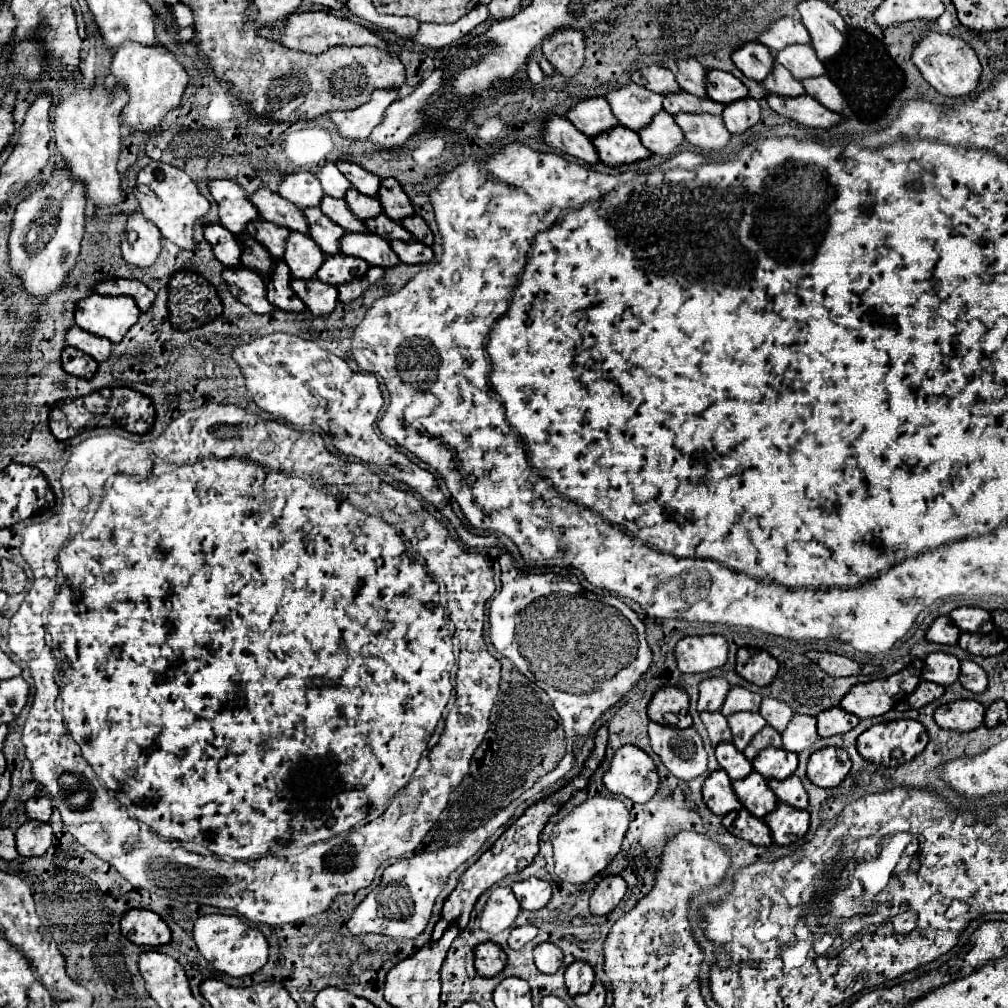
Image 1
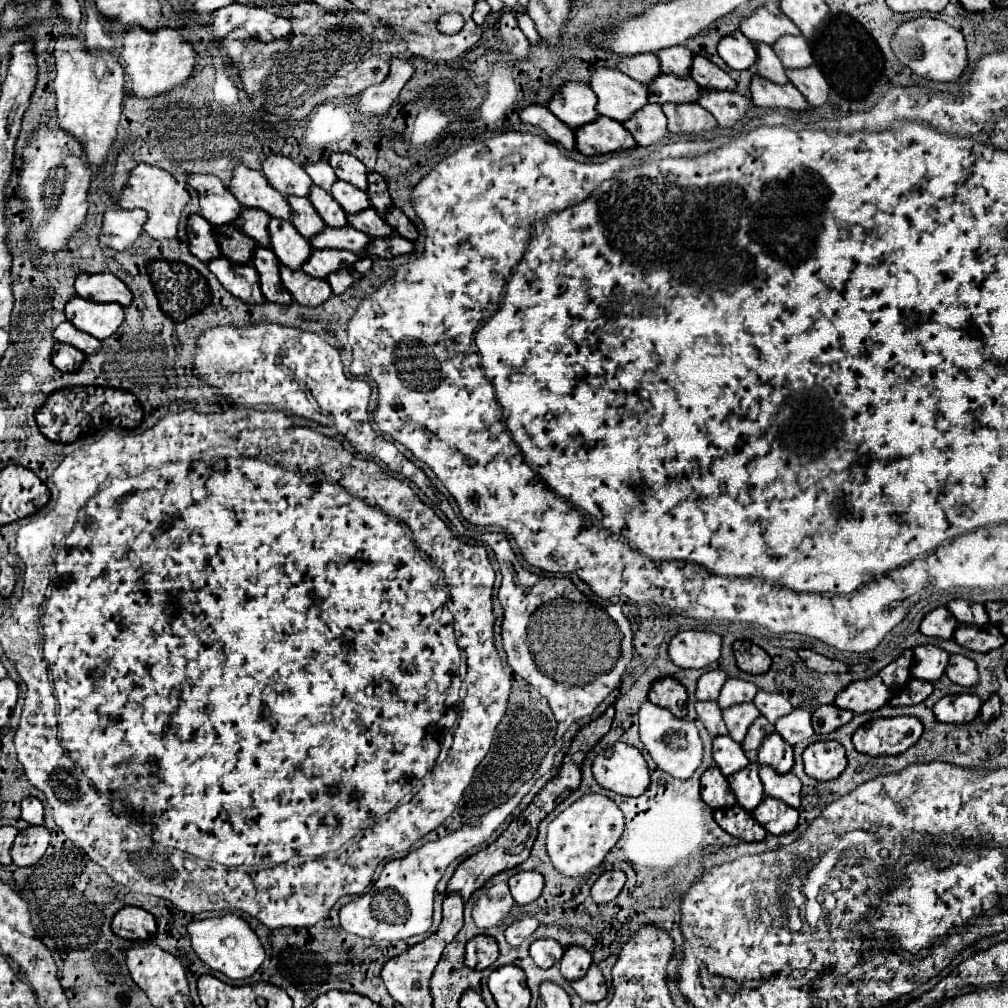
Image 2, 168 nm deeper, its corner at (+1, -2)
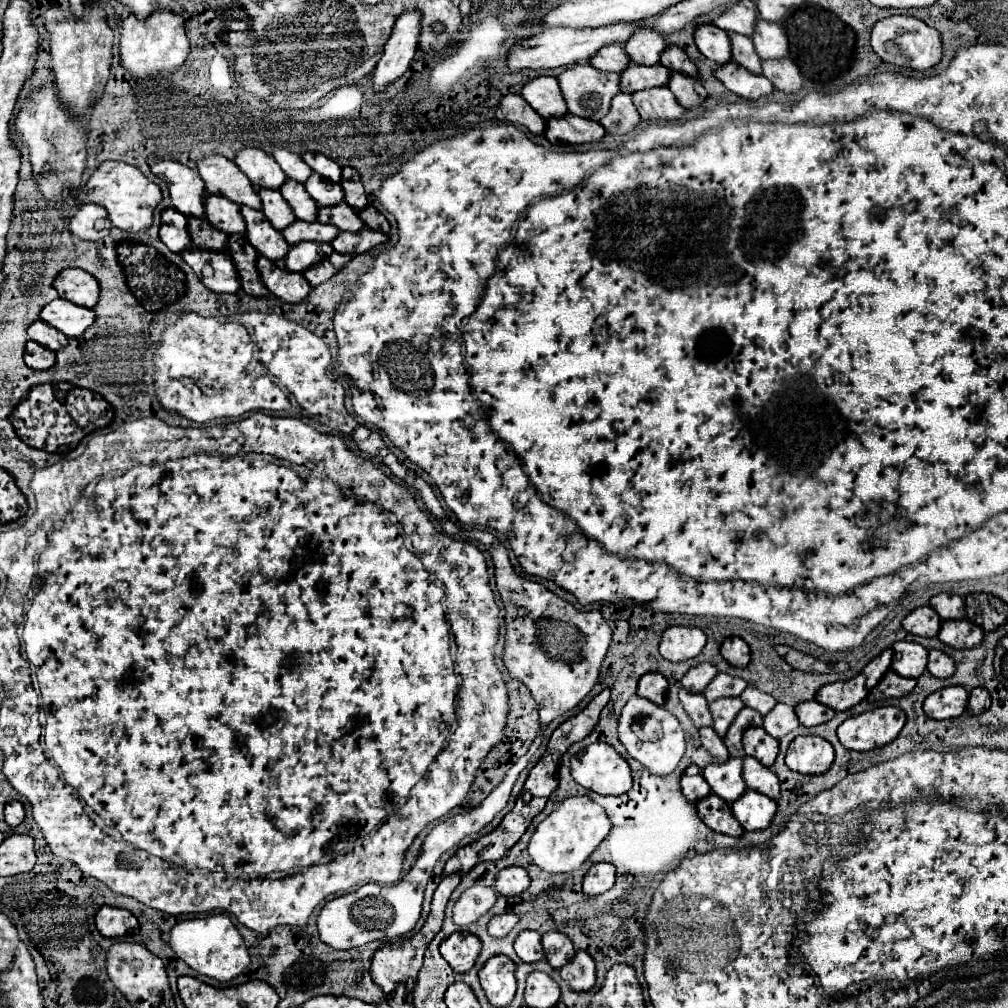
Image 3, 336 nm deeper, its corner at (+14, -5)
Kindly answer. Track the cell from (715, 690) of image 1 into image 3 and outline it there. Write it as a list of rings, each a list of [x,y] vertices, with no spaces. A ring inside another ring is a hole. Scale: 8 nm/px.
[[[709,662],[697,664],[693,666],[681,680],[681,684],[689,690],[689,692],[703,692],[707,688],[707,684],[717,676],[717,668]]]

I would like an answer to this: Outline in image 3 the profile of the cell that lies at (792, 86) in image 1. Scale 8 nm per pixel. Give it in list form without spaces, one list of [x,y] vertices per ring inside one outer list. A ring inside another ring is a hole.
[[[727,32],[727,34],[729,34],[729,40],[731,40],[733,60],[737,64],[745,66],[749,72],[761,74],[761,58],[757,56],[757,52],[753,48],[751,38],[743,36],[743,34],[737,34],[737,32]]]

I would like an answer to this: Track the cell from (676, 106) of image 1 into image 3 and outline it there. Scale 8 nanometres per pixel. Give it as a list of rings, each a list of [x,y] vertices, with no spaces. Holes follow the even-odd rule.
[[[629,62],[629,66],[621,72],[621,92],[637,92],[653,86],[667,86],[669,80],[669,70],[661,64],[653,66],[643,66]]]

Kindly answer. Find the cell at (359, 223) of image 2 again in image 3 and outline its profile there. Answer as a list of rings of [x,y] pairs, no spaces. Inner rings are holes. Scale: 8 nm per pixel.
[[[339,202],[335,206],[319,206],[317,220],[321,224],[333,224],[339,230],[347,230],[347,232],[357,232],[365,226],[361,224],[361,218],[357,216],[357,212],[345,202]]]

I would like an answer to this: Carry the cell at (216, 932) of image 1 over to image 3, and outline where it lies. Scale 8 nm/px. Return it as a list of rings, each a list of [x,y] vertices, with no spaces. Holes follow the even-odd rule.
[[[225,914],[183,920],[175,924],[169,934],[169,946],[189,968],[197,970],[203,976],[211,976],[219,982],[227,982],[239,976],[249,966],[247,946],[243,944],[243,938],[229,920],[229,916]]]

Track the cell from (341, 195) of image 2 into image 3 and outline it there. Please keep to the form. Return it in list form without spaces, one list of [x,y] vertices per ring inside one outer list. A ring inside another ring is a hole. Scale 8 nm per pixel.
[[[313,172],[307,182],[305,182],[305,190],[309,192],[309,196],[319,204],[319,206],[329,206],[329,204],[339,204],[343,202],[343,192],[339,184],[333,184],[331,180],[325,180],[323,176],[317,176],[317,172]]]

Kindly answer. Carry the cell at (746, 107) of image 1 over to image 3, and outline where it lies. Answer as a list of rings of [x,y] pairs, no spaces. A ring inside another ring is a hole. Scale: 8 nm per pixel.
[[[669,72],[669,82],[667,82],[669,90],[675,94],[677,102],[683,108],[693,108],[703,104],[703,100],[707,98],[705,88],[701,86],[701,82],[697,78],[685,76],[683,72]]]

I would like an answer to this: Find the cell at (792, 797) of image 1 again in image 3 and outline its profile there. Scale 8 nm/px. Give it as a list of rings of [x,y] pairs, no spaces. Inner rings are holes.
[[[743,758],[743,778],[745,778],[747,788],[757,790],[773,800],[779,798],[777,774],[771,768],[757,762],[755,758]]]

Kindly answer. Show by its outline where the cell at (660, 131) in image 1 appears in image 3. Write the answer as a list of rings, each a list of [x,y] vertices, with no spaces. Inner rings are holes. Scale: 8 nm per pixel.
[[[619,92],[617,96],[613,96],[611,108],[601,120],[601,124],[611,134],[627,134],[635,130],[641,124],[641,118],[639,118],[637,108],[631,102],[631,94]]]

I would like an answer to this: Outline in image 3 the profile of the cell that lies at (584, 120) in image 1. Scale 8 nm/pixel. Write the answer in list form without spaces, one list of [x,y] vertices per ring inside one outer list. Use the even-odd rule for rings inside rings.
[[[553,76],[533,78],[531,82],[527,82],[523,86],[521,96],[545,120],[553,118],[553,116],[565,116],[567,114],[565,100],[561,96],[561,88],[559,88],[559,84],[557,84],[557,80]]]

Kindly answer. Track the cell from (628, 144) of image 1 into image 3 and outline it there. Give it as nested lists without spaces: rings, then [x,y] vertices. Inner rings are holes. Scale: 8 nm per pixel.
[[[565,114],[559,118],[549,118],[545,122],[545,138],[551,144],[587,144],[597,142],[605,136],[605,128],[599,122],[577,118],[573,114]]]

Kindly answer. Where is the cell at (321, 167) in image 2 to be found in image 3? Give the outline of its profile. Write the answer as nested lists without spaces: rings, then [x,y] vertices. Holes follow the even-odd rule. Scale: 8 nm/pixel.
[[[275,148],[271,152],[271,156],[281,166],[281,170],[287,174],[287,178],[293,178],[297,182],[305,182],[311,176],[311,168],[301,160],[299,154],[293,154],[285,148]]]

